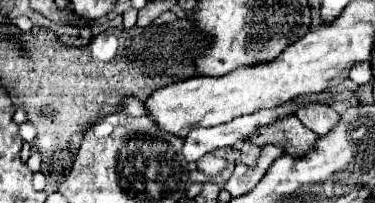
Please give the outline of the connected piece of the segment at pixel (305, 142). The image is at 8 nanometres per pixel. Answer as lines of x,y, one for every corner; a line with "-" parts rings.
286,117
274,125
268,125
264,129
260,129
254,137
250,137
254,143
258,145
282,145
284,153
290,153
292,157
306,157
310,153
310,149
314,149
312,145
316,145
316,141
320,139
318,133
310,131
308,127
304,127
298,117

